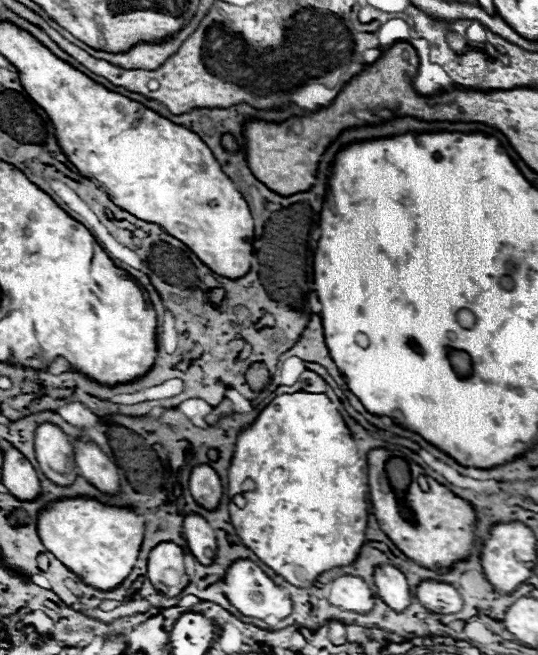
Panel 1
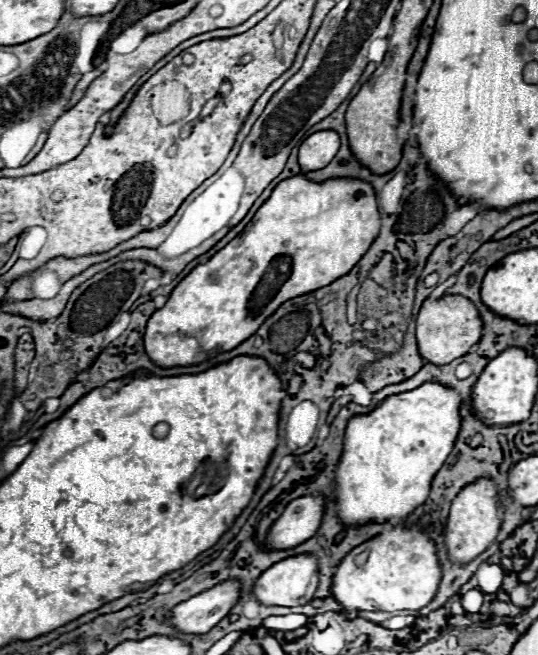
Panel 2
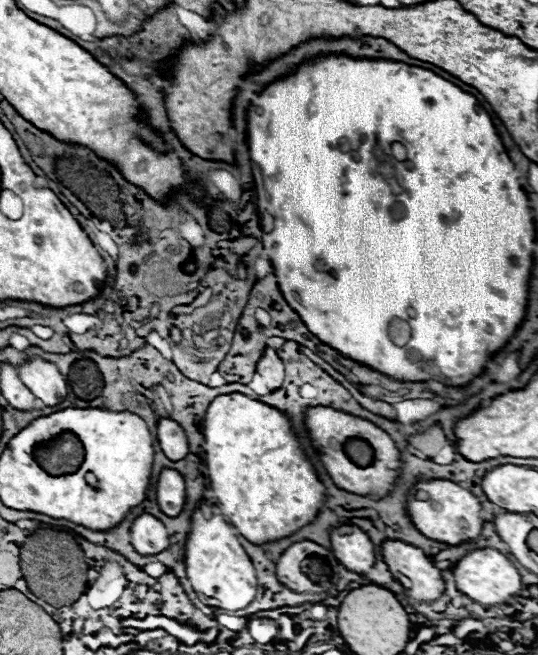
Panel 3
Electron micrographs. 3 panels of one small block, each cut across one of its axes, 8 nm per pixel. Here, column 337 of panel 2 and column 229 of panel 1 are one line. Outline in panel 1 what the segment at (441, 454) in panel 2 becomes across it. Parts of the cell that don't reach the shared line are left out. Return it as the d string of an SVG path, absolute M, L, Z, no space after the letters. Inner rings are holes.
M312 392L280 396L278 404L268 404L258 414L256 422L242 430L236 440L236 452L228 470L230 518L236 534L244 546L292 586L308 588L320 574L336 566L350 566L358 558L360 546L366 542L368 528L368 488L362 466L364 460L358 454L356 442L328 396ZM246 478L256 484L250 492L242 492L240 488ZM236 494L246 498L244 508L232 502Z

